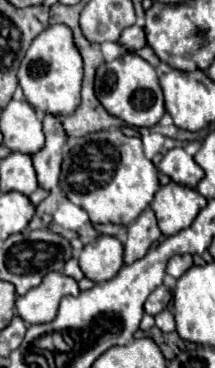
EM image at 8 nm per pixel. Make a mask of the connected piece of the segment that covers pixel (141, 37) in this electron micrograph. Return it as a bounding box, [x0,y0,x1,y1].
[118,24,146,52]

